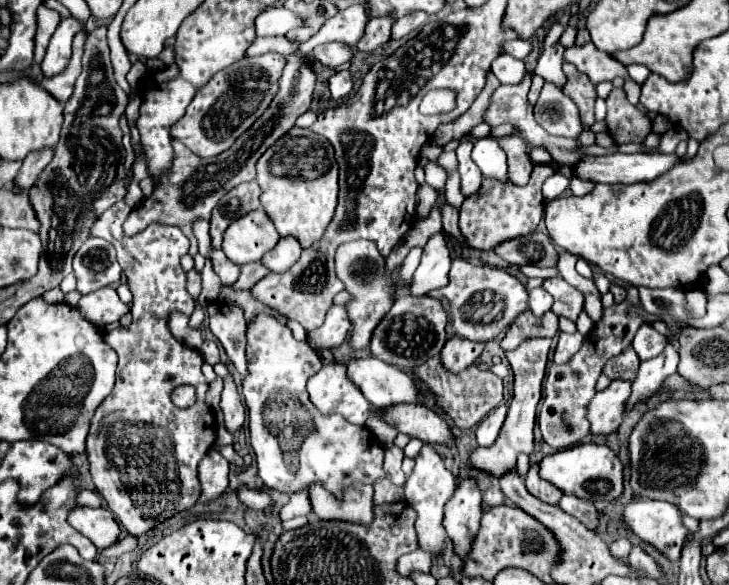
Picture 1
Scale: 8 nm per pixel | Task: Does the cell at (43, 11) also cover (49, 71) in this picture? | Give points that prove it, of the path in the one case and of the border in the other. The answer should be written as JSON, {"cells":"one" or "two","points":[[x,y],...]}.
{"cells":"two","points":[[40,66],[42,64],[42,61],[44,60],[50,39],[52,38],[54,31],[56,31],[56,29],[58,28],[60,21],[62,20]]}

